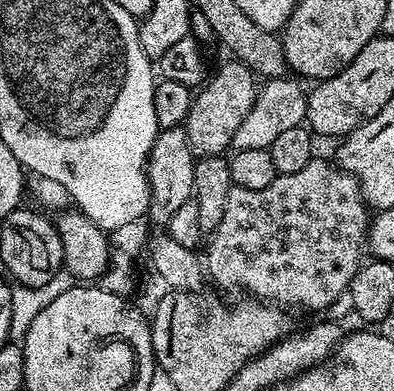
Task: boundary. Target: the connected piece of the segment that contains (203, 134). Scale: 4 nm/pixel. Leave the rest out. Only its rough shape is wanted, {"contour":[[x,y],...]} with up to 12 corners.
{"contour":[[227,60],[195,91],[183,129],[196,156],[223,155],[257,75]]}

